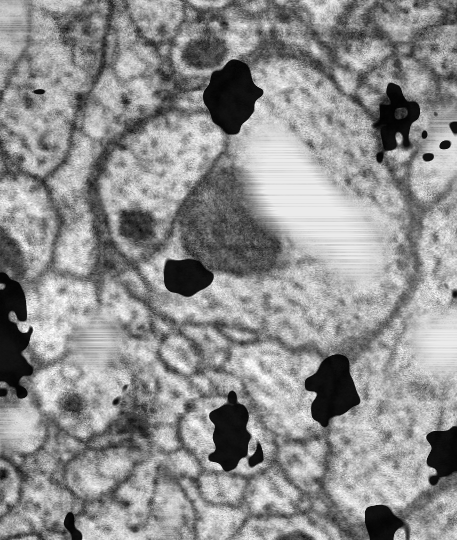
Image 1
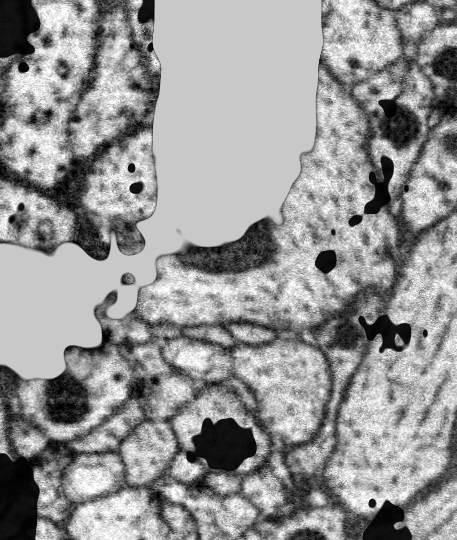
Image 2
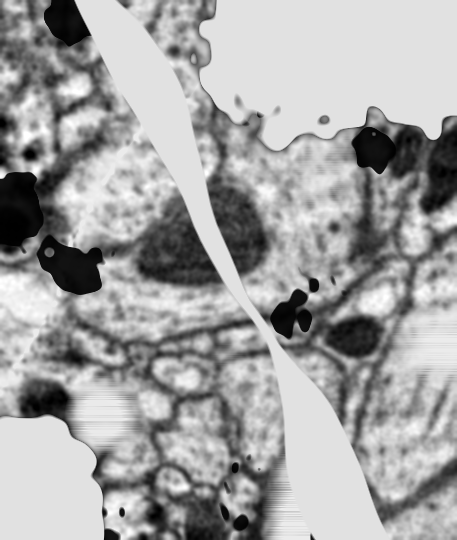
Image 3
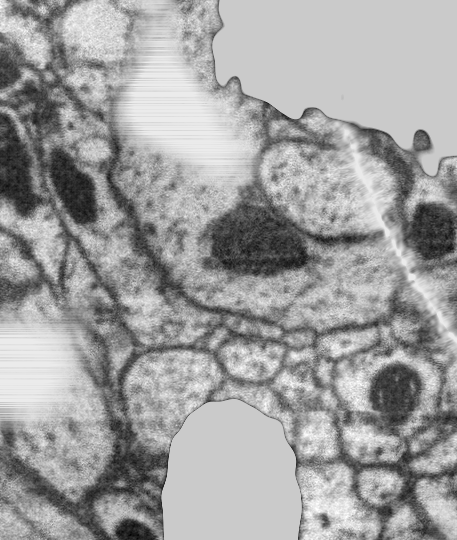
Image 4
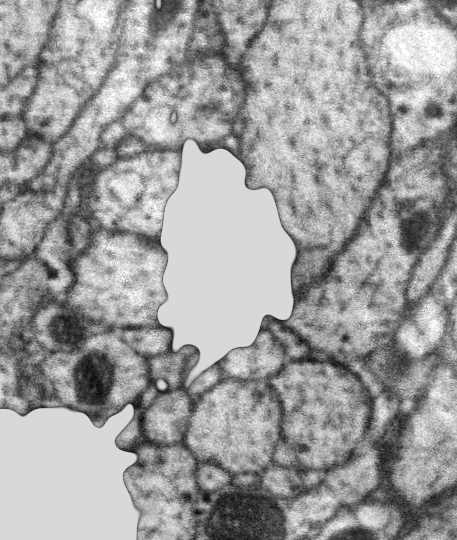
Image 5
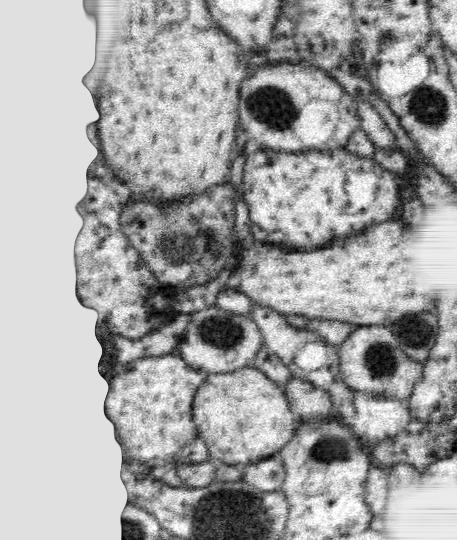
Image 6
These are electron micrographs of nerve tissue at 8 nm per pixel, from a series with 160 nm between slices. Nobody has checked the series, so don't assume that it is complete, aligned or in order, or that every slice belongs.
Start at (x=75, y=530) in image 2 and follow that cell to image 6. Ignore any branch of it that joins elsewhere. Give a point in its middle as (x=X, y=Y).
(x=326, y=464)

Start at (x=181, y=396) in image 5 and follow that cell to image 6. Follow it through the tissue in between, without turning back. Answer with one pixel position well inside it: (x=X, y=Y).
(x=309, y=402)

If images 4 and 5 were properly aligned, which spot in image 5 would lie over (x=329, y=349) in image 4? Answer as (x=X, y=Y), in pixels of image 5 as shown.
(x=163, y=347)

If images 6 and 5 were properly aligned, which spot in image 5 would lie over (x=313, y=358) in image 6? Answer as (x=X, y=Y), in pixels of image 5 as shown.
(x=164, y=364)

